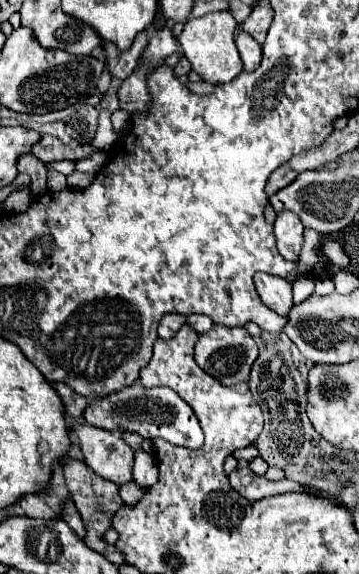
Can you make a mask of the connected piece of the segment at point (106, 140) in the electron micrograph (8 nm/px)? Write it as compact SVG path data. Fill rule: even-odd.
M97 106L97 108L99 108L99 130L91 144L97 148L111 148L117 140L117 132L111 126L111 112L103 110L101 106Z

